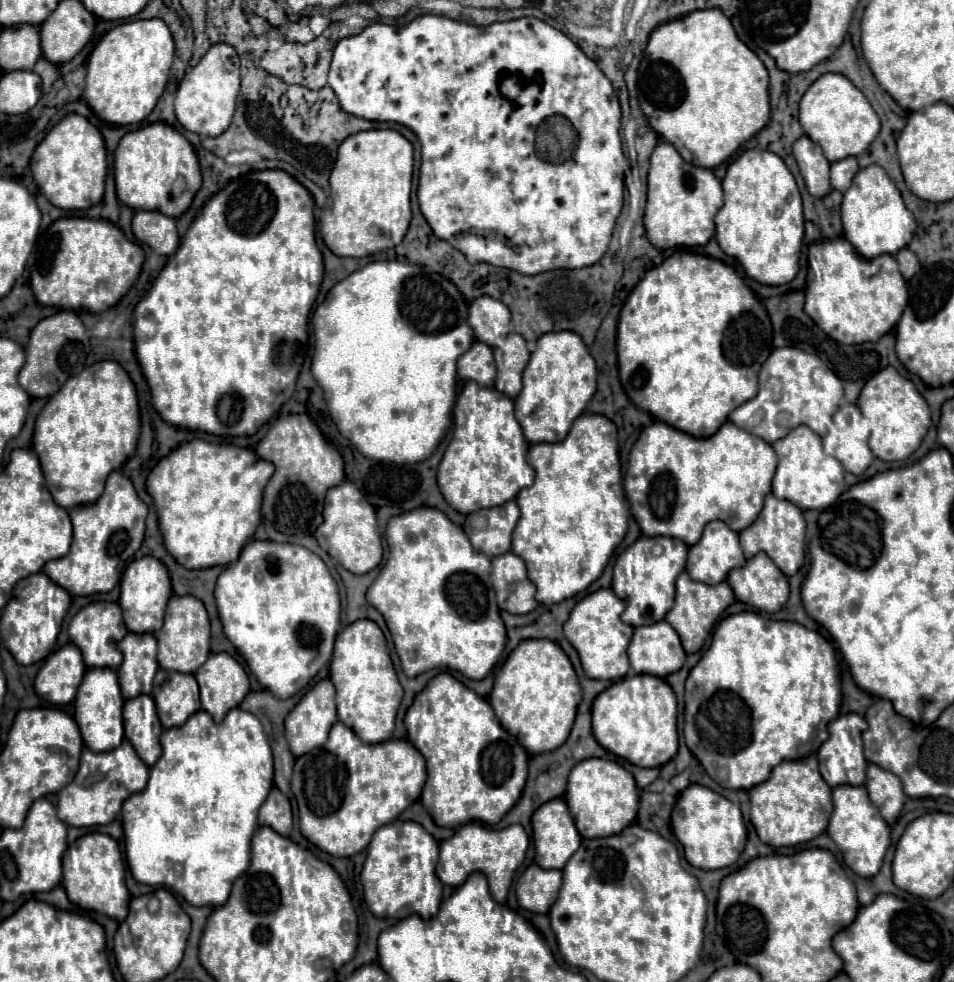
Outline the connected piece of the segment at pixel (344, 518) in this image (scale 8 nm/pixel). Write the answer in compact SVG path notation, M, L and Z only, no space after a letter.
M343 481L341 485L329 489L323 507L323 523L315 531L315 539L323 551L327 551L347 571L355 575L363 575L375 569L383 557L375 507L363 497L363 493L351 481Z

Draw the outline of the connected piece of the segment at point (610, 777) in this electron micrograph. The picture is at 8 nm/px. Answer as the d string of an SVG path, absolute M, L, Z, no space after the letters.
M585 759L579 761L569 773L569 785L565 793L569 813L575 819L575 825L585 839L609 837L621 833L637 817L639 789L633 775L615 761L609 759Z

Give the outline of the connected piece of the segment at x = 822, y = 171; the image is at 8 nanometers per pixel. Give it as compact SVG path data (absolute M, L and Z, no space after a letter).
M801 135L793 143L793 155L795 155L799 171L805 179L807 191L815 197L827 195L831 191L831 183L829 183L831 163L823 155L823 149L817 143L813 143L809 137Z

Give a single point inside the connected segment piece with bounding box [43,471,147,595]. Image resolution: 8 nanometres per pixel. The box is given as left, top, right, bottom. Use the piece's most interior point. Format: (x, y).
(106, 534)

